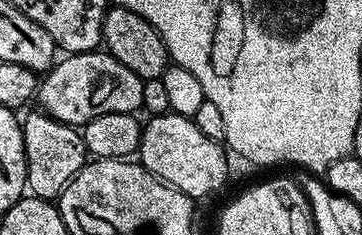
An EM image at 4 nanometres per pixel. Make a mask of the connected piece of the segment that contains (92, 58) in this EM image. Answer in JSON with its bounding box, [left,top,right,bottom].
[35,51,145,127]

